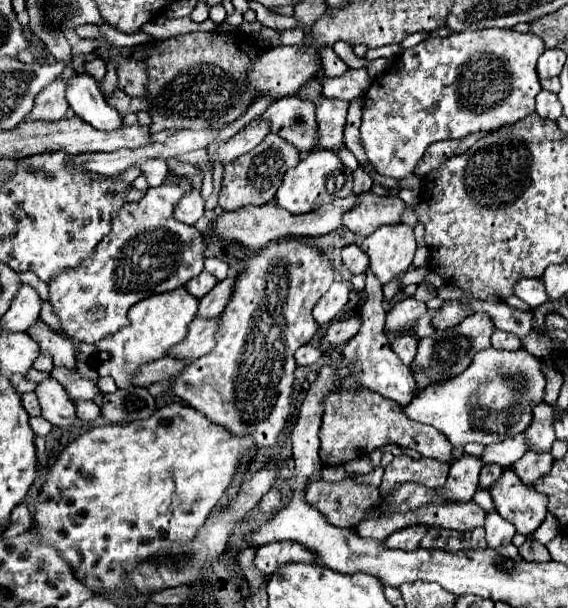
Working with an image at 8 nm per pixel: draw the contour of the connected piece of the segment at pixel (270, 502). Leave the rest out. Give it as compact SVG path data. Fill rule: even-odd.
M271 488L259 502L261 512L275 512L281 506L281 492L277 488Z

